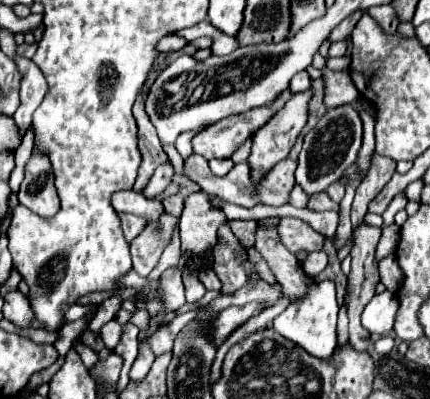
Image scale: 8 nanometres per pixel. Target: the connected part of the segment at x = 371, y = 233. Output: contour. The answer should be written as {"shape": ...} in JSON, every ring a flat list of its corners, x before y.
{"shape":[[361,223,355,231,355,245,351,249,351,275,347,277,347,293,345,293,345,307,347,307,347,315,349,315,349,343,355,351,369,351,371,347,371,335,363,329,361,325,361,311,365,307,365,303,369,303,369,299,375,295,375,285,379,283,379,269,375,263,375,247,379,243,381,237,381,229,379,227,369,227,365,223]]}

